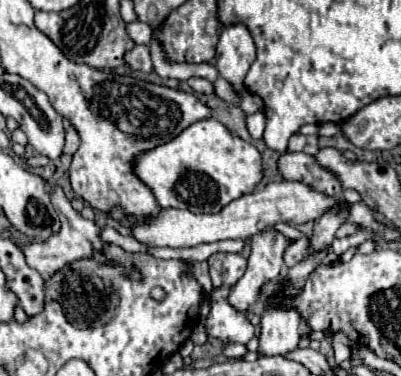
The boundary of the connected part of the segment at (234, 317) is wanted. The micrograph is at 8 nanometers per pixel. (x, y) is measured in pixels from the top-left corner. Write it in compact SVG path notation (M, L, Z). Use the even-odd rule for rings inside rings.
M213 288L209 300L209 316L201 320L207 334L221 340L223 344L241 342L247 344L253 338L253 324L245 316L233 308L227 300L231 288Z

